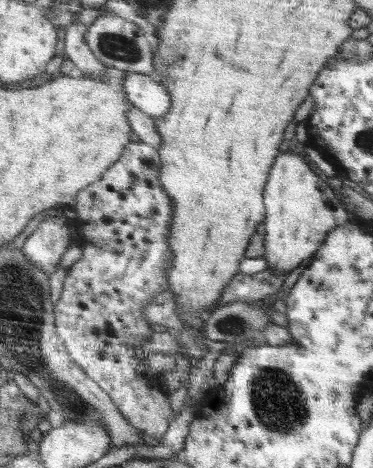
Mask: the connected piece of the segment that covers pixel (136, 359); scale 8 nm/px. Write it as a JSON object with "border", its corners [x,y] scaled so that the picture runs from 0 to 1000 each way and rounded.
{"border":[[[381,301],[354,303],[268,385],[214,406],[193,449],[209,457],[201,472],[206,519],[223,543],[182,571],[169,622],[147,656],[150,714],[169,724],[201,776],[290,838],[354,910],[408,934],[434,934],[461,891],[450,848],[424,823],[413,823],[426,797],[397,788],[391,767],[375,759],[375,741],[405,731],[410,705],[373,662],[402,639],[450,620],[445,579],[466,549],[450,526],[450,498],[464,481],[469,444],[461,423],[424,385],[429,357],[434,346],[416,316]]]}

